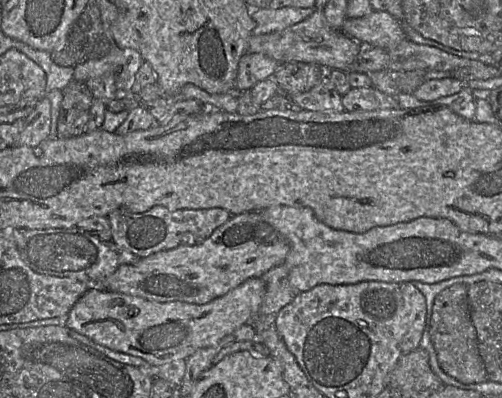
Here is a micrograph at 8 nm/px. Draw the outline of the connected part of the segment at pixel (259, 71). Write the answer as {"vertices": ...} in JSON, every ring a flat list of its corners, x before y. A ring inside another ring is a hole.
{"vertices":[[245,53,238,63,234,91,249,91,256,83,273,78,279,65,279,62,261,53]]}

